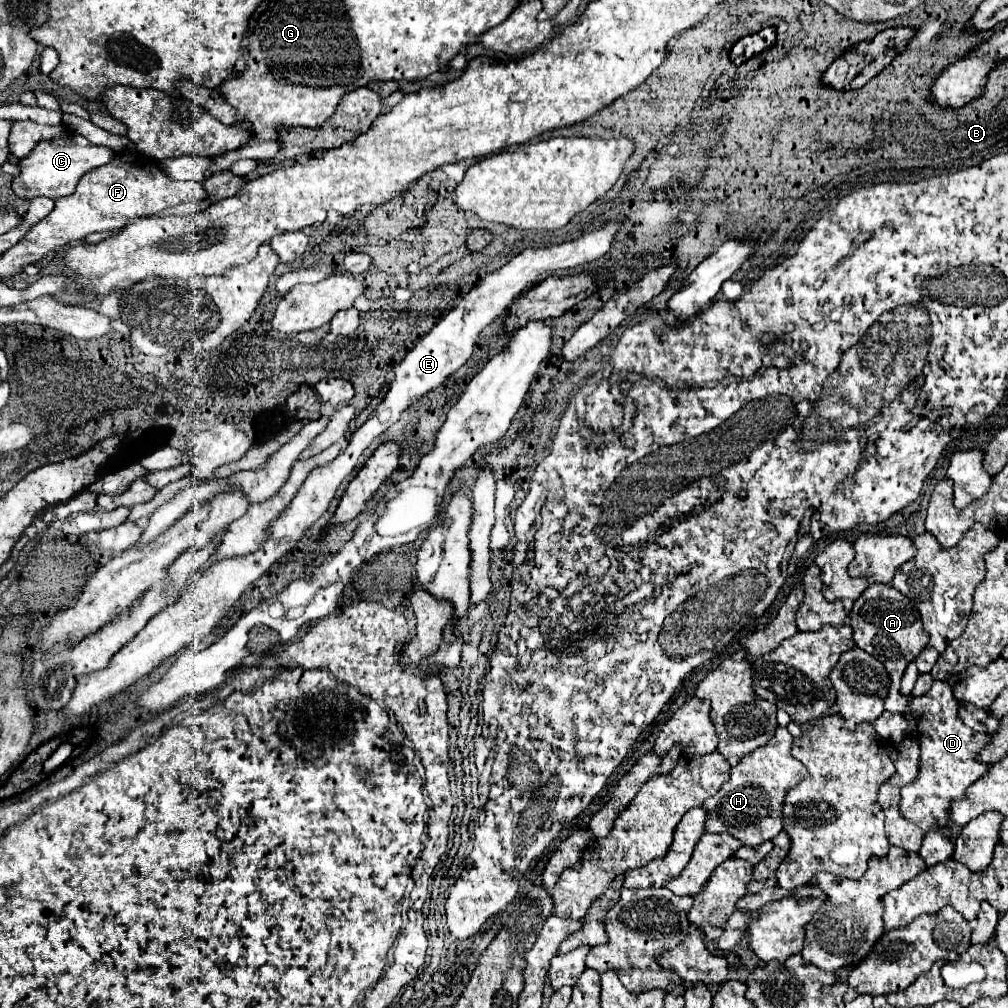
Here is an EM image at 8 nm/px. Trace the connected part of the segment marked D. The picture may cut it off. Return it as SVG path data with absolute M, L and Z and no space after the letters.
M935 681L933 687L925 695L915 697L909 703L909 711L903 713L911 733L919 739L921 757L915 781L901 789L901 813L905 819L921 827L923 833L939 831L951 839L961 833L961 827L949 819L951 799L961 799L965 789L989 769L989 765L977 761L977 755L991 739L991 735L969 729L959 719L957 709L959 701L953 697L951 687L945 681Z

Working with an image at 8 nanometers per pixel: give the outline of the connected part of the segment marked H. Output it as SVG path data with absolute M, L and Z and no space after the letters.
M777 727L769 743L757 747L751 755L745 755L735 767L731 767L729 781L711 799L707 799L707 803L703 803L703 809L707 811L707 833L729 833L743 845L757 847L759 843L773 839L783 829L783 797L807 775L803 763L789 753L791 741L791 733Z

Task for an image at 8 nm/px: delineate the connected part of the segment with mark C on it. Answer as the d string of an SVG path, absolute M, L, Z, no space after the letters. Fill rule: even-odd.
M69 135L65 139L55 139L55 141L43 141L35 145L35 151L27 159L19 161L19 175L13 177L13 191L19 197L51 197L59 199L65 195L71 195L75 191L77 181L81 175L87 171L101 167L113 159L113 151L107 147L97 147L91 145L85 137L81 135Z

